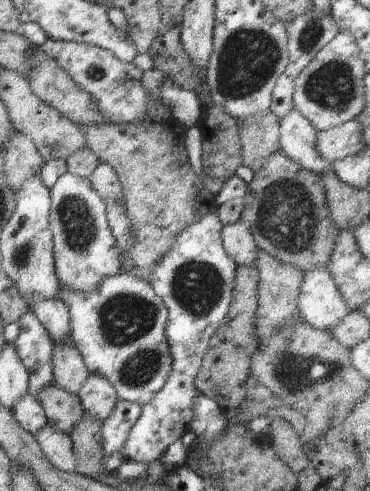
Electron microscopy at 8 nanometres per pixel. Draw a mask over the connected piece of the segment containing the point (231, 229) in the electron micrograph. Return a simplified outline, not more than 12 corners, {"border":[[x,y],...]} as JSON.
{"border":[[242,220],[224,225],[221,242],[238,265],[256,266],[257,245]]}

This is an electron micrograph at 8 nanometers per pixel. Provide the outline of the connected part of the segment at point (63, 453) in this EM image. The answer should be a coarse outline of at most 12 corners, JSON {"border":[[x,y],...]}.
{"border":[[47,423],[34,436],[51,466],[75,473],[68,433]]}

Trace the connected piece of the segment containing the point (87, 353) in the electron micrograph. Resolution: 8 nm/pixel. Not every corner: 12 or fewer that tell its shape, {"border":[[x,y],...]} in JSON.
{"border":[[121,270],[93,291],[59,286],[72,345],[117,398],[168,381],[168,312]]}

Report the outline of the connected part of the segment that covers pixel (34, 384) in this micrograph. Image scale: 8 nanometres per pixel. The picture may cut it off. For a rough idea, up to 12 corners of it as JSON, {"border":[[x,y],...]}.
{"border":[[30,311],[12,346],[29,373],[28,393],[54,383],[53,342]]}

